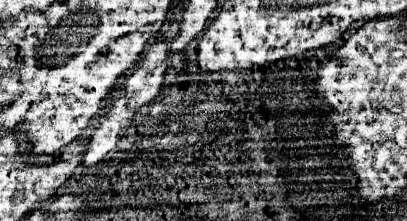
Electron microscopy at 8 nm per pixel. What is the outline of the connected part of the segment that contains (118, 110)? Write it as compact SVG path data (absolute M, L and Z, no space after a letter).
M129 94L119 98L113 104L111 112L107 116L103 116L101 126L91 136L91 142L89 142L89 146L87 146L85 154L83 154L83 164L85 166L93 166L93 164L101 162L105 158L105 154L115 148L115 144L119 142L119 138L127 130L129 122L135 116L135 110L131 110L127 106L127 100L129 100Z

